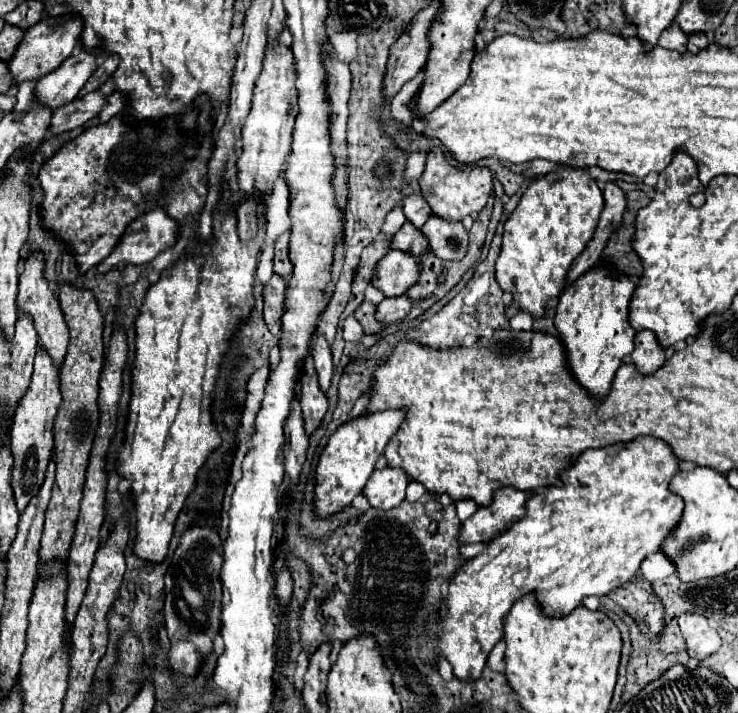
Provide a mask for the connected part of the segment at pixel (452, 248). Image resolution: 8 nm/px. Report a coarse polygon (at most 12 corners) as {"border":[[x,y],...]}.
{"border":[[431,216],[421,228],[429,252],[459,262],[469,234],[461,222]]}

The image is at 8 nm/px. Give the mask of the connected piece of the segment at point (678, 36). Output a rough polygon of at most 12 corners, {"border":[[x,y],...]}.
{"border":[[673,22],[659,36],[659,46],[685,52],[687,34]]}

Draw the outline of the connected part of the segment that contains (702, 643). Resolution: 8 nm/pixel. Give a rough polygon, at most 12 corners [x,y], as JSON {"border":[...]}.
{"border":[[683,614],[679,628],[687,654],[705,660],[721,646],[707,618]]}

